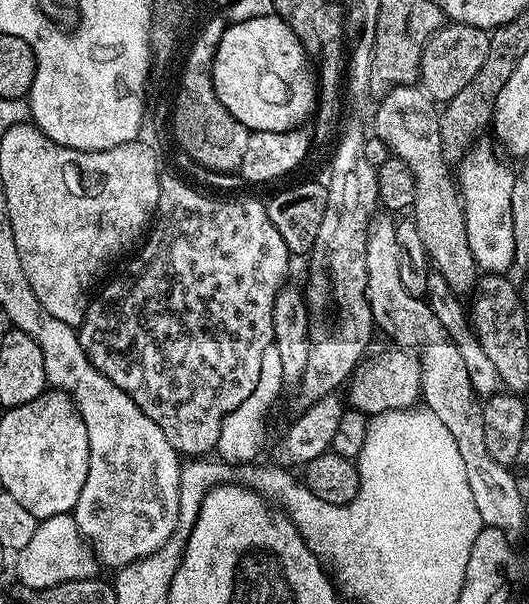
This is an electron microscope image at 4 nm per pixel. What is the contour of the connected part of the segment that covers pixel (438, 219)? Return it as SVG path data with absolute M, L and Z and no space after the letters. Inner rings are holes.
M414 84L392 86L383 94L386 95L374 110L372 134L384 142L393 157L404 160L404 164L412 168L412 176L416 180L412 219L418 229L421 246L430 258L434 257L437 273L444 276L451 289L469 287L479 277L480 271L468 248L466 211L462 208L460 192L440 148L439 107L424 89Z

